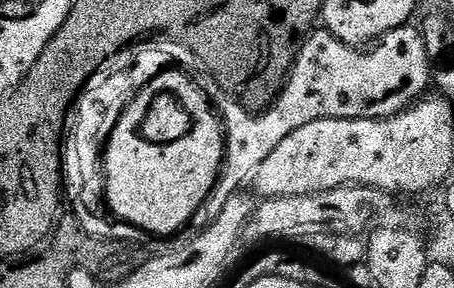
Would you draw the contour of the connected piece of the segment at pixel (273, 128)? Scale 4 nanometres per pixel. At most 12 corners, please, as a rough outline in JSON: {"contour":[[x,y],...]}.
{"contour":[[417,26],[366,48],[302,43],[264,112],[199,87],[223,121],[204,232],[287,134],[316,120],[386,120],[430,91]]}

